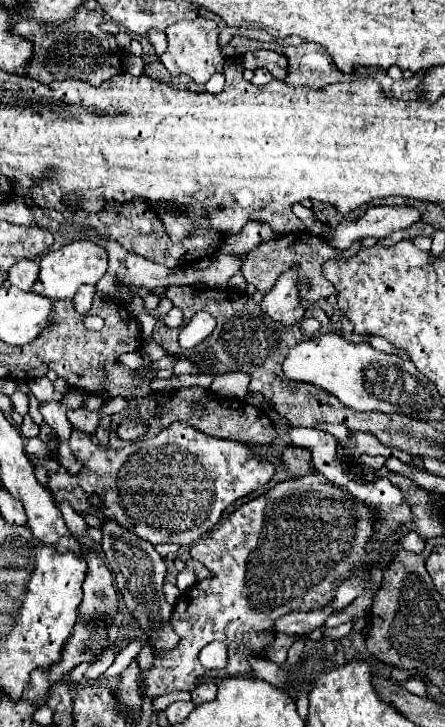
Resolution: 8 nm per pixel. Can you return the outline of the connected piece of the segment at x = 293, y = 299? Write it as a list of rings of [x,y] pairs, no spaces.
[[[297,265],[279,275],[273,289],[263,297],[261,309],[275,321],[281,321],[283,325],[295,325],[303,319],[305,307],[301,305],[299,297]]]

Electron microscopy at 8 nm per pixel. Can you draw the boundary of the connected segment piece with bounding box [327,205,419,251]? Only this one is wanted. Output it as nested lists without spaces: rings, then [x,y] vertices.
[[[377,205],[369,207],[357,219],[343,219],[341,225],[329,231],[329,245],[335,251],[349,249],[355,241],[365,237],[389,237],[393,231],[407,229],[419,221],[419,211],[415,207],[397,207],[397,205]]]

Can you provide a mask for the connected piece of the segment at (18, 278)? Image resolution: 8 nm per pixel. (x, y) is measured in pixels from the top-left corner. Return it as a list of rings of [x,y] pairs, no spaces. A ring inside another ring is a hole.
[[[19,259],[9,269],[9,283],[19,287],[21,291],[31,291],[37,275],[39,275],[39,263],[35,259]]]

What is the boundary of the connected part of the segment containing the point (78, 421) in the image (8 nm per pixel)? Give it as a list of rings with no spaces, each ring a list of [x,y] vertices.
[[[77,409],[75,411],[68,411],[67,417],[72,425],[75,425],[81,431],[86,433],[93,433],[96,431],[100,421],[100,409],[95,411]]]

